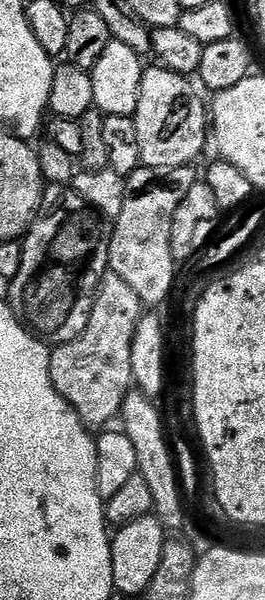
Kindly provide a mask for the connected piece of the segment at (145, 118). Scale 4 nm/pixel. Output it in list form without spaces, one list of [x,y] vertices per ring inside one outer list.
[[[162,67],[144,68],[141,79],[141,95],[137,99],[135,126],[137,127],[137,144],[141,147],[141,159],[148,169],[176,169],[182,165],[195,163],[198,157],[204,156],[209,140],[209,109],[199,98],[200,90],[190,85],[182,73],[174,73]]]

